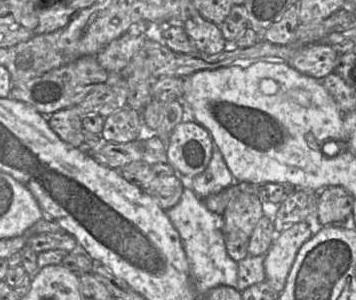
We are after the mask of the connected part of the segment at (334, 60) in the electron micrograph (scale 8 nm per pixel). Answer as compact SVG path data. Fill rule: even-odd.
M322 41L299 49L288 60L288 64L301 74L322 80L334 72L339 59L339 54Z

